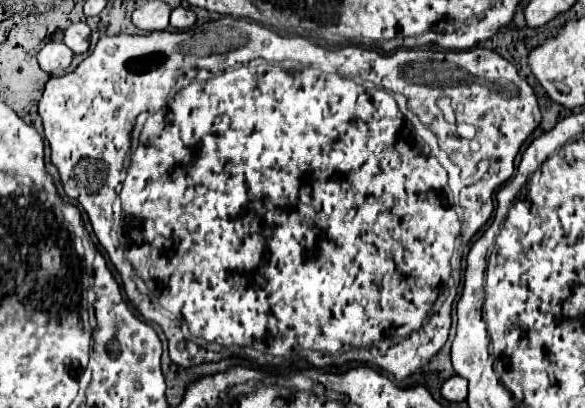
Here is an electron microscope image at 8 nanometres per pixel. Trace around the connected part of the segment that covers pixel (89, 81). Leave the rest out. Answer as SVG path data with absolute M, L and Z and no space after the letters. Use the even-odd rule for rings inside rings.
M225 16L225 18L221 18L221 20L219 20L219 22L213 22L213 24L211 24L211 26L209 26L209 28L207 28L207 30L197 30L197 28L189 28L189 30L179 30L179 32L167 32L167 30L163 30L163 32L149 32L149 34L115 34L115 36L101 36L101 40L99 40L99 42L97 42L97 46L95 46L95 48L93 48L93 52L91 52L91 54L89 54L89 56L87 56L87 58L85 58L85 60L83 60L83 62L81 62L81 64L79 64L79 66L77 66L77 68L75 68L75 70L73 70L73 72L67 72L67 74L61 74L61 76L55 76L55 78L51 78L51 80L49 80L49 82L47 82L47 86L45 86L45 92L43 92L43 98L41 98L41 102L39 102L39 116L41 116L41 120L43 120L43 128L45 128L45 138L47 138L47 142L49 142L49 146L51 146L51 160L53 160L53 164L55 164L55 166L57 166L57 170L59 170L59 174L61 174L61 182L63 182L63 188L65 188L65 194L67 194L67 196L69 196L69 198L73 198L73 200L77 200L77 202L79 202L79 204L81 204L81 206L83 206L83 208L85 208L85 212L87 212L87 214L89 214L89 220L91 220L91 226L93 226L93 232L95 232L95 236L96 236L96 237L97 237L97 238L99 238L99 242L101 242L101 246L103 246L103 248L105 248L105 250L107 250L107 252L109 252L109 254L111 254L111 252L113 252L113 236L111 236L111 230L113 230L113 202L115 202L115 198L117 198L117 192L119 192L119 186L107 186L107 180L109 180L109 172L111 172L111 170L113 170L113 168L115 168L115 170L117 170L117 168L121 168L121 172L123 172L123 162L125 162L125 158L127 158L127 154L129 154L129 150L131 150L131 138L133 138L133 134L131 134L131 132L133 132L133 126L135 126L135 118L137 118L137 116L139 116L139 114L141 114L141 112L153 112L153 110L155 110L155 114L149 114L149 118L147 118L147 120L145 120L145 126L143 126L143 130L141 130L141 136L139 136L139 144L137 144L137 148L135 148L135 150L133 150L133 154L131 154L131 160L129 160L129 170L127 170L127 178L125 178L125 182L123 182L123 190L121 190L121 194L119 194L119 196L121 196L121 202L123 202L123 226L125 226L125 228L123 228L123 234L125 234L125 238L127 238L127 244L129 244L129 246L127 246L127 260L129 260L129 262L131 262L131 264L133 264L133 268L135 268L135 270L137 270L137 274L139 274L139 276L141 276L141 278L143 278L143 282L145 282L145 284L147 284L147 288L149 288L149 290L151 290L151 292L149 292L149 290L139 290L139 286L137 286L137 284L135 284L135 282L133 282L133 280L127 280L127 278L123 278L123 286L125 286L125 292L127 292L127 296L129 296L129 300L131 300L131 302L133 302L133 306L135 306L135 308L137 308L137 310L139 310L139 314L141 314L141 316L143 316L143 318L145 318L145 320L147 320L147 322L155 322L155 324L159 324L159 326L161 326L161 328L163 328L163 332L165 332L165 336L167 336L167 340L169 340L169 356L171 356L171 360L173 360L173 362L175 362L175 364L179 364L179 366L185 366L185 368L189 368L189 366L197 366L197 364L203 364L203 362L213 362L213 360L219 360L219 354L221 354L221 350L215 350L215 348L191 348L191 342L209 342L209 344L213 344L213 346L231 346L231 344L239 344L239 346L253 346L253 348L257 348L257 350L263 350L263 352L267 352L267 354L273 354L273 356L285 356L285 354L287 354L287 352L291 352L291 350L295 350L295 348L297 348L297 346L301 346L301 348L309 348L309 350L315 350L315 352L321 352L321 354L331 354L331 356L337 356L337 358L339 358L339 364L345 364L345 362L353 362L353 360L355 360L355 362L367 362L367 364L371 364L371 354L375 354L375 350L379 350L379 368L383 368L383 370L385 370L385 372L389 372L389 374L393 374L393 376L395 376L395 380L399 380L399 382L401 382L401 380L403 380L403 378L407 378L407 376L409 376L409 374L413 374L413 372L417 372L417 370L419 370L419 368L423 368L423 366L425 366L425 364L427 364L427 362L429 362L429 360L431 360L431 358L433 358L433 356L435 356L435 354L437 354L437 352L439 352L439 348L441 348L441 346L443 346L443 344L445 344L445 340L447 340L447 336L449 336L449 326L451 326L451 304L453 304L453 296L451 296L451 294L449 294L449 292L447 292L447 290L449 290L449 288L447 288L447 282L449 282L449 278L451 278L451 264L449 264L449 260L451 260L451 256L453 256L453 250L455 250L455 240L457 240L457 236L459 236L459 232L461 232L461 234L463 234L463 242L469 242L469 240L471 240L471 238L473 238L473 236L475 236L475 234L477 234L477 230L479 230L479 228L481 228L481 226L483 226L483 224L485 224L485 222L487 222L487 220L489 220L489 216L491 216L491 212L493 212L493 192L495 192L495 190L493 190L493 188L499 188L499 186L501 186L501 184L503 184L503 182L505 182L505 180L509 180L509 178L511 178L511 174L513 174L513 160L515 160L515 156L517 156L517 152L519 152L519 148L521 148L521 144L523 144L523 142L525 142L525 140L527 140L527 138L529 138L529 134L531 134L531 132L533 132L533 130L535 130L535 128L537 128L537 126L539 126L539 122L541 122L541 112L539 112L539 106L537 106L537 98L535 98L535 94L533 94L533 88L531 88L531 86L529 86L529 84L527 84L527 82L525 82L525 80L523 80L523 78L521 78L521 76L519 76L519 72L517 72L517 68L515 68L515 66L513 66L513 64L511 64L511 62L507 62L507 60L505 60L505 58L501 58L501 56L499 56L499 54L497 54L497 52L493 52L493 50L485 50L485 48L473 48L473 50L449 50L449 52L437 52L437 50L409 50L409 48L401 48L401 50L397 50L397 52L379 52L379 50L367 50L367 48L366 48L366 47L364 47L364 46L362 46L362 45L354 45L354 44L347 44L347 45L346 45L346 46L343 46L343 47L340 47L340 44L339 44L339 46L331 46L331 45L329 45L329 44L327 44L327 43L326 43L326 42L325 42L325 41L324 41L324 40L320 40L320 44L319 44L319 43L318 43L318 42L319 42L319 40L315 40L315 38L306 38L306 37L302 37L302 36L288 36L288 37L292 37L292 38L287 38L287 36L288 36L288 35L287 35L287 34L284 34L284 33L283 33L283 35L279 35L279 34L278 34L278 33L277 33L277 32L276 32L276 31L275 31L275 30L273 30L273 29L271 29L271 28L269 28L269 27L267 27L267 26L265 26L265 25L263 25L263 24L255 24L255 22L245 22L245 20L235 20L235 18L231 18L231 16ZM364 80L369 80L369 82L373 82L373 84L375 84L375 86L377 86L377 88L383 88L383 90L378 90L378 89L376 89L376 88L374 88L374 87L372 87L372 86L370 86L370 87L368 87L368 88L367 88L367 87L365 87L365 85L364 85L364 83L363 83L363 81L364 81ZM437 96L449 96L449 98L450 98L450 100L451 100L451 106L452 106L452 107L453 107L453 109L454 109L454 110L456 110L456 109L457 109L457 107L458 107L458 104L461 104L461 105L463 105L463 106L465 106L465 111L466 111L466 112L465 112L465 120L467 120L467 112L473 112L473 96L479 96L479 98L481 98L481 104L483 104L483 106L485 106L485 110L487 110L487 116L489 116L489 118L493 118L493 126L495 126L495 128L497 128L497 132L499 132L499 136L497 136L497 142L495 142L495 156L493 156L493 158L491 158L491 166L489 166L489 162L479 162L479 170L477 170L477 172L475 172L475 174L473 174L473 176L469 176L469 177L480 177L480 179L479 179L479 180L481 180L481 176L483 176L483 174L485 174L485 170L487 170L487 168L489 168L489 178L491 178L491 176L493 176L493 186L489 186L489 182L487 182L487 186L481 186L481 188L477 188L477 190L465 190L465 192L463 192L463 196L461 196L461 204L473 204L473 206L461 206L461 208L463 208L463 222L461 222L461 224L459 224L459 218L457 218L457 216L453 216L453 210L451 210L451 208L449 208L449 206L447 206L447 200L445 200L445 190L447 190L447 176L449 176L449 188L451 188L451 192L455 192L455 194L459 194L459 180L461 180L461 178L459 178L459 170L457 170L457 166L455 166L455 162L454 162L454 164L453 164L453 162L451 162L451 160L449 160L449 156L447 156L447 154L445 154L445 152L443 152L443 150L441 150L441 147L451 147L451 146L448 146L448 145L449 145L449 140L450 140L450 138L449 138L449 137L448 137L448 136L449 136L449 135L448 135L448 133L449 133L449 134L450 134L450 131L456 131L456 128L457 128L457 127L456 127L456 124L451 124L451 123L449 123L449 122L447 122L447 121L446 121L446 120L445 120L445 118L444 118L444 115L443 115L443 113L442 113L442 111L441 111L441 110L439 110L439 108L437 108L437 104L435 104L435 100L437 100ZM407 106L409 106L409 108L411 108L411 110L413 110L413 112L417 112L417 116L435 116L435 120L434 120L434 130L433 130L433 127L432 127L432 129L430 129L430 128L429 128L429 127L426 127L426 126L423 126L423 124L421 124L421 122L419 122L419 118L417 118L417 116L415 116L415 114L413 114L413 112L411 112L411 110L409 110L409 108L407 108Z

